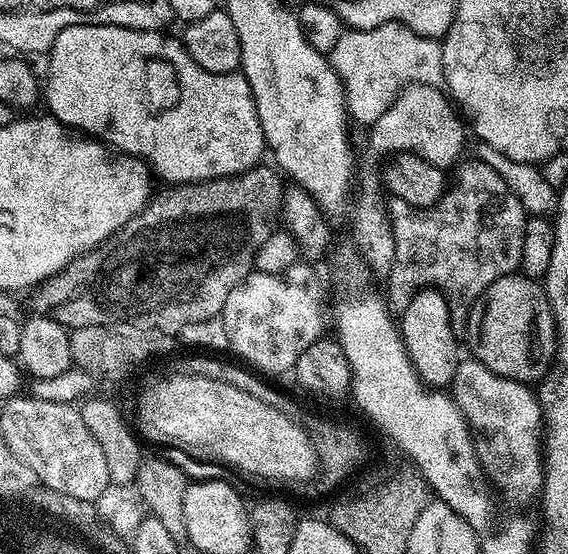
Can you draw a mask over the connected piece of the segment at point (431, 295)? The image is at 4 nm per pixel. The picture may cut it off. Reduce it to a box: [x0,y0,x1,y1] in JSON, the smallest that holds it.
[401,288,461,390]

